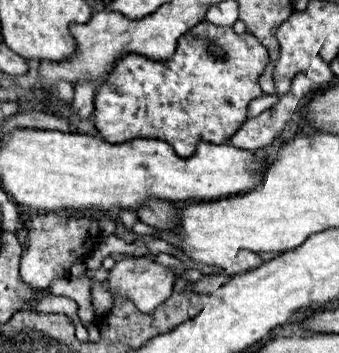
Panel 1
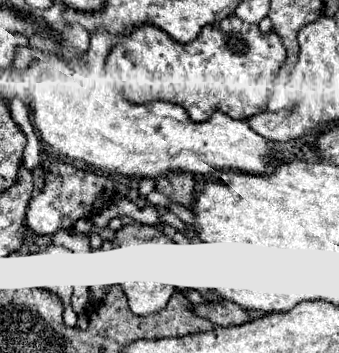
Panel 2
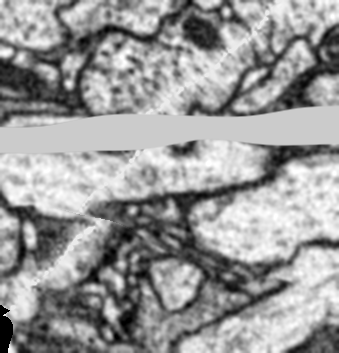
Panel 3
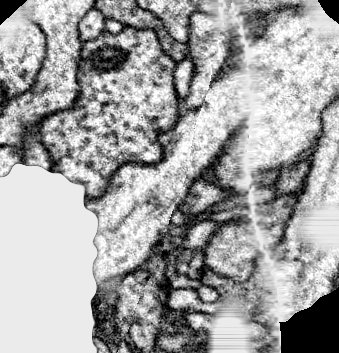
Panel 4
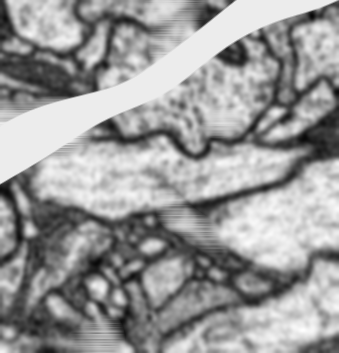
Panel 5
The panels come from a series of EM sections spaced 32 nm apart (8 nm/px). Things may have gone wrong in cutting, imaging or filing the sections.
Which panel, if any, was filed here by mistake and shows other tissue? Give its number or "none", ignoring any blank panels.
none

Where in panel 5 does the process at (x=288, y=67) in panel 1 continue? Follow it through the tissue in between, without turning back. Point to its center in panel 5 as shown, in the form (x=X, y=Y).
(x=331, y=46)

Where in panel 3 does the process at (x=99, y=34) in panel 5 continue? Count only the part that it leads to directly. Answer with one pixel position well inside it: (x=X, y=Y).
(x=73, y=63)

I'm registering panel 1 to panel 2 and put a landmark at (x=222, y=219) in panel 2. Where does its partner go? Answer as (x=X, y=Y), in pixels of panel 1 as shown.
(x=212, y=235)

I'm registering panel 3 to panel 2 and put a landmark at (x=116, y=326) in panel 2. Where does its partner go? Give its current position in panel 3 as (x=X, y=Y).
(x=155, y=329)

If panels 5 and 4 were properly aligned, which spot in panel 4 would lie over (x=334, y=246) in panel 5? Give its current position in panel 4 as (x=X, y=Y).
(x=334, y=94)

